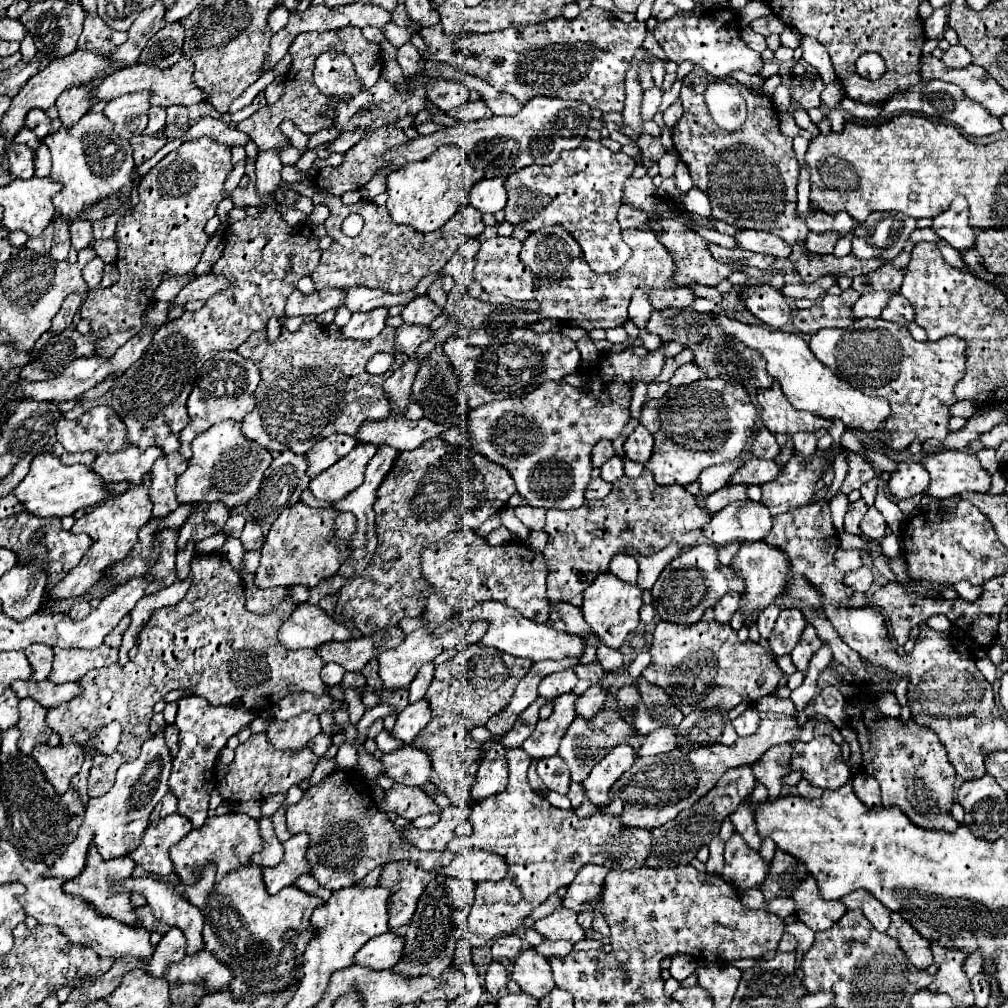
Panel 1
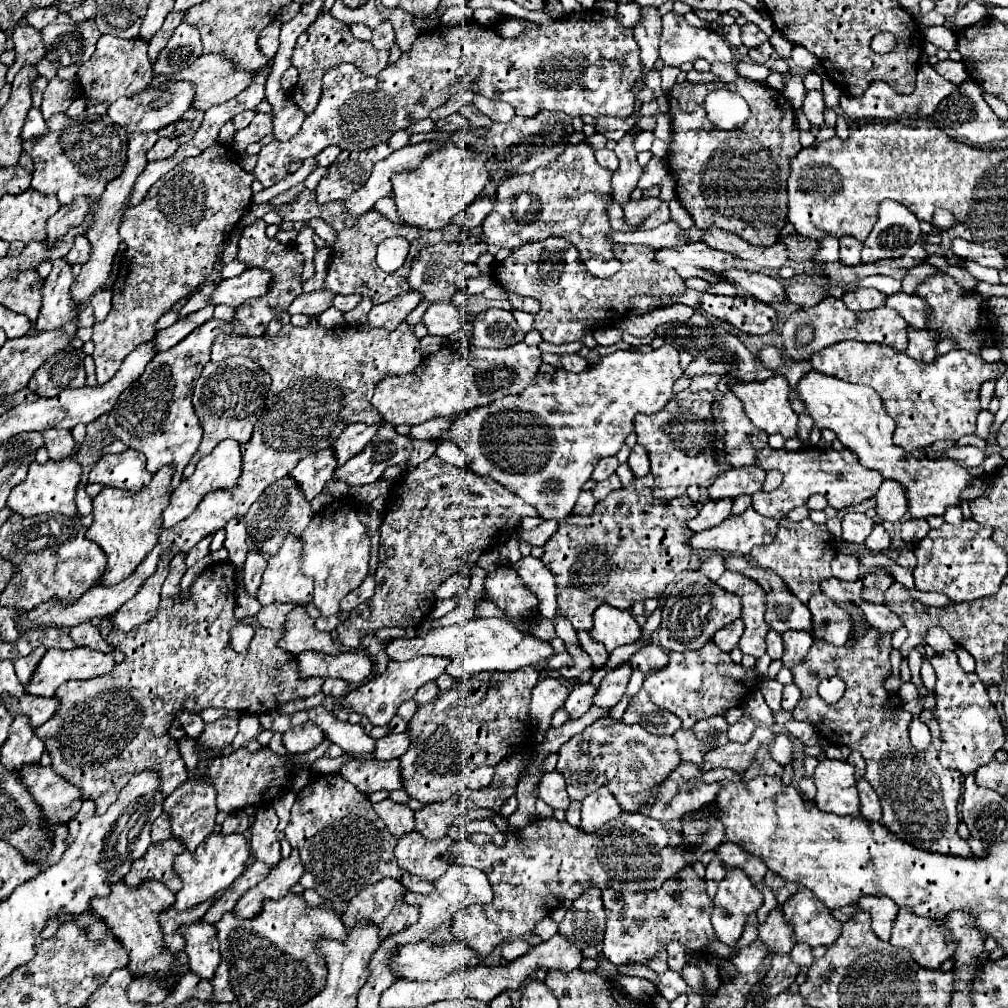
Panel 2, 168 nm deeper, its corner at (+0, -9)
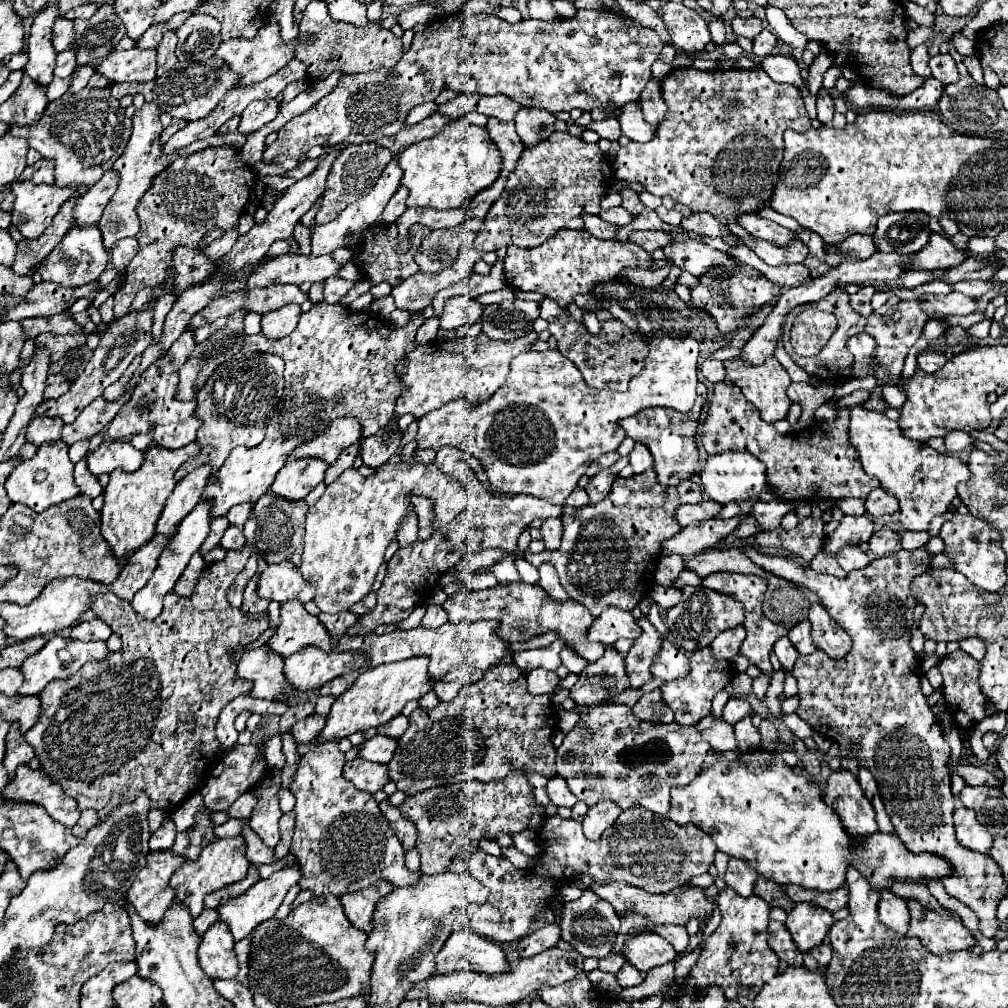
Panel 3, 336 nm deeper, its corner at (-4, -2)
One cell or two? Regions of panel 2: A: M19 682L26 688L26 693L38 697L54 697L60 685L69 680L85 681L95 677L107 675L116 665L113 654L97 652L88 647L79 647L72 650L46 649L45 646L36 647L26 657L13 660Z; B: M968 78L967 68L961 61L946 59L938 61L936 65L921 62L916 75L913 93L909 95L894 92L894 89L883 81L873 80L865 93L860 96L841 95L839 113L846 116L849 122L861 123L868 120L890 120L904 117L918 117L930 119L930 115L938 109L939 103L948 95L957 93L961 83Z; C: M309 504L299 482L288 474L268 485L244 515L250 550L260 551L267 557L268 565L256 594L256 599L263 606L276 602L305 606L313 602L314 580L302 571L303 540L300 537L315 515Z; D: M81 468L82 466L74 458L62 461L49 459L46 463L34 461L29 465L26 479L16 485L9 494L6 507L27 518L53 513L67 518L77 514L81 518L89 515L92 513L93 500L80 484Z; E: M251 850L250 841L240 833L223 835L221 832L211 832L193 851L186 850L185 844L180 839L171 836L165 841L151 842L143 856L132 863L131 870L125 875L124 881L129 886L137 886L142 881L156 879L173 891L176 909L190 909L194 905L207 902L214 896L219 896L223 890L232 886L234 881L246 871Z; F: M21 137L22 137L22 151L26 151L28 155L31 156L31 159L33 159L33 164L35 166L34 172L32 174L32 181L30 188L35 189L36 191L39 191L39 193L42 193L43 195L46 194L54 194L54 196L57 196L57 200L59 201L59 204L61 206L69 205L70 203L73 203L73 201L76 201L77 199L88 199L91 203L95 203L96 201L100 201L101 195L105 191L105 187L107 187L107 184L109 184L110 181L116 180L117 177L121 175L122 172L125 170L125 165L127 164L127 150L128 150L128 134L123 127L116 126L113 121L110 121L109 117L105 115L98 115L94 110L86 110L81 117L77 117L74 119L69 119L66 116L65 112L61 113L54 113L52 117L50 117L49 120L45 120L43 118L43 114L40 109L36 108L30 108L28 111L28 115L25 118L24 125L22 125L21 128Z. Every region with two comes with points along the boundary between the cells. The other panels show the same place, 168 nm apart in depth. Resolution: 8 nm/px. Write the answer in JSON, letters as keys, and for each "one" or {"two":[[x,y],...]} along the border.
{"A":{"two":[[48,650],[36,665],[26,688]]},"B":{"two":[[934,66],[942,76],[959,84]]},"C":{"two":[[299,536],[288,532],[281,539],[277,550],[267,557]]},"D":{"two":[[80,484],[75,494],[75,505],[78,513]]},"E":{"two":[[186,850],[183,850],[172,861],[172,868],[181,882],[180,887],[175,893]]},"F":{"two":[[46,120],[47,131],[43,136],[22,140]]}}

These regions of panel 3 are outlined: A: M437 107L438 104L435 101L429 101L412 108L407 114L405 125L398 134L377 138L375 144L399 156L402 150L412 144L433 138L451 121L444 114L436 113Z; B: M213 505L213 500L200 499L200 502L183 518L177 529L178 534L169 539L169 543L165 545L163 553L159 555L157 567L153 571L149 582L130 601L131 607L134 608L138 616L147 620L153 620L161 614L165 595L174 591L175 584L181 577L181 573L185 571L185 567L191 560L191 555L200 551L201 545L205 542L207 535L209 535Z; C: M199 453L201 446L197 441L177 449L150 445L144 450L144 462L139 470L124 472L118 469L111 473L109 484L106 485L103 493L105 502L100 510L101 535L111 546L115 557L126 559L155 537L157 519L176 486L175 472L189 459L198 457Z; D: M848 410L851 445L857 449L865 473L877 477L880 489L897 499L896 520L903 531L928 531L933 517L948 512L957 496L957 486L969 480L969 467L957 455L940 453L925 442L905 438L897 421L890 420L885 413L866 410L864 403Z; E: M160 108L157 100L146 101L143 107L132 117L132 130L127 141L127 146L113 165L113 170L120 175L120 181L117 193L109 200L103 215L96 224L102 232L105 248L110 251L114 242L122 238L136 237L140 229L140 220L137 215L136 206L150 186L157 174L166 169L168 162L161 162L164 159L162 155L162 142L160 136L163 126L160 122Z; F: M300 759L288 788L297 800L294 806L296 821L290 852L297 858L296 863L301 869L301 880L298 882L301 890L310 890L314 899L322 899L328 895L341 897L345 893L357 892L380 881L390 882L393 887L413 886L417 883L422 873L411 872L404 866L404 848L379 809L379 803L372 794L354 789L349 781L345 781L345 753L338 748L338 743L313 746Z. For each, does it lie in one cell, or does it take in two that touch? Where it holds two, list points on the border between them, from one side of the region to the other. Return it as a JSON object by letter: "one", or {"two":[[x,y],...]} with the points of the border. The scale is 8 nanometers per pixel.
{"A":{"two":[[435,113],[414,124],[405,125]]},"B":"one","C":"one","D":"one","E":"one","F":"one"}

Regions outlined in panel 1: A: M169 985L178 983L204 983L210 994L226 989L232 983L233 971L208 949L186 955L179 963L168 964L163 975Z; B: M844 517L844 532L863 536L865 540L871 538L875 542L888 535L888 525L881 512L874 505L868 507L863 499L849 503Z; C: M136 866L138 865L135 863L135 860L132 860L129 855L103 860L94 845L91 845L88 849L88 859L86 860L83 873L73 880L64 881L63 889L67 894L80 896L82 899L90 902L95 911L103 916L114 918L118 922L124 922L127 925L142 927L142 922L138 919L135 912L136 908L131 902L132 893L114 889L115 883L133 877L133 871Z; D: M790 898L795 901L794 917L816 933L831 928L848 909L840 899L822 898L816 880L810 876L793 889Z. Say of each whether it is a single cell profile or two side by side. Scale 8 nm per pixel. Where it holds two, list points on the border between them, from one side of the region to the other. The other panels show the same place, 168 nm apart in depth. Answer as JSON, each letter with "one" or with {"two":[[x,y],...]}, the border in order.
{"A":"one","B":{"two":[[868,507],[859,522],[860,529],[868,538]]},"C":"one","D":"one"}

